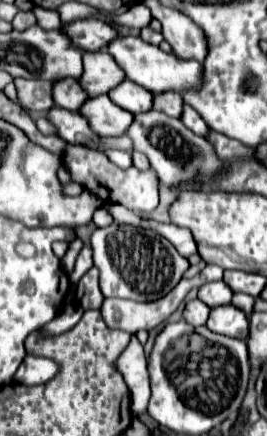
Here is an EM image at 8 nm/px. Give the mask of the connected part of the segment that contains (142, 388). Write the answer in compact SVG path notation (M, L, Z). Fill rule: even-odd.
M132 335L126 351L118 359L118 371L124 375L124 381L130 389L132 413L134 415L146 413L148 399L150 399L150 379L146 369L144 347L135 335Z

